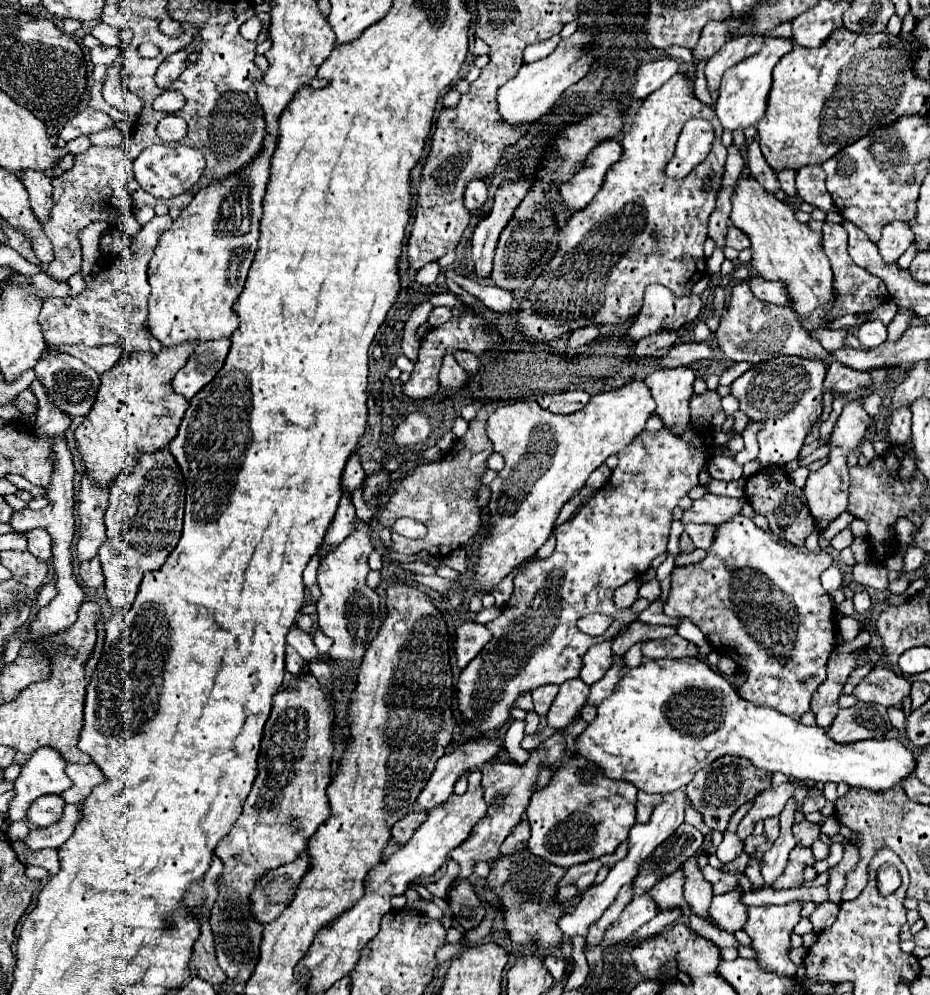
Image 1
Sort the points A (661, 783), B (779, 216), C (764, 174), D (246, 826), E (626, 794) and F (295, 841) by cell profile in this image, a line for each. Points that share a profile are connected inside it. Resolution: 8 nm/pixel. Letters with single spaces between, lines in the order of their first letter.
A
B
C
D F
E

